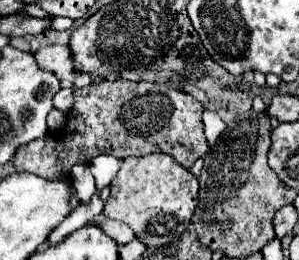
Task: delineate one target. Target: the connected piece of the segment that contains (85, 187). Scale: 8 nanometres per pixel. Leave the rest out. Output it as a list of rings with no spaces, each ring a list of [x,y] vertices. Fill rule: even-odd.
[[[76,165],[76,169],[72,169],[70,175],[74,179],[74,187],[76,187],[78,199],[80,201],[90,201],[90,197],[96,191],[96,185],[94,185],[94,177],[92,177],[88,165]]]

